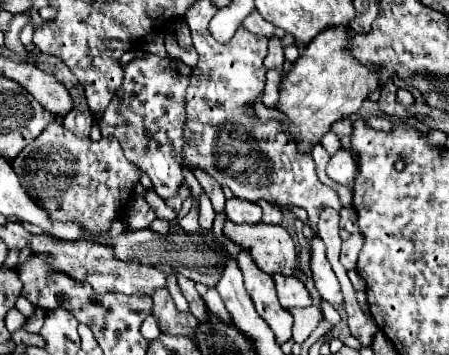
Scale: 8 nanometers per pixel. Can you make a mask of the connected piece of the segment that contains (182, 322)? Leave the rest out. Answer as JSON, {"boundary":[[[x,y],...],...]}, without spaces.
{"boundary":[[[157,289],[157,293],[153,293],[151,299],[153,299],[151,313],[157,317],[161,333],[165,333],[165,335],[183,335],[183,337],[195,339],[197,319],[191,313],[177,311],[177,307],[175,307],[167,289]]]}

